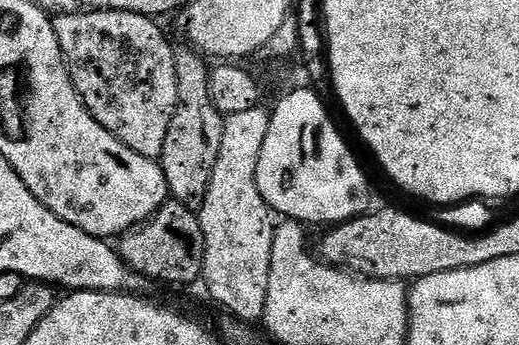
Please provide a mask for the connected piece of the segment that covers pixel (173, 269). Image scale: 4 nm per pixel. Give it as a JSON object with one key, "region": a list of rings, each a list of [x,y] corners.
{"region":[[[166,200],[144,225],[121,234],[119,252],[125,266],[140,277],[146,277],[150,283],[162,281],[165,285],[189,285],[192,281],[200,282],[205,254],[201,218],[190,206]]]}

